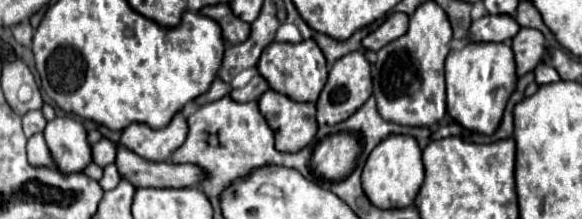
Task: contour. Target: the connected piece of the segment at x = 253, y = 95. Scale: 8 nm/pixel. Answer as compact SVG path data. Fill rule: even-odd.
M256 73L256 75L250 79L250 83L248 83L246 87L242 87L242 89L232 89L230 97L232 97L234 101L246 103L246 101L254 101L254 99L258 99L266 89L270 89L268 81L266 81L262 75Z

